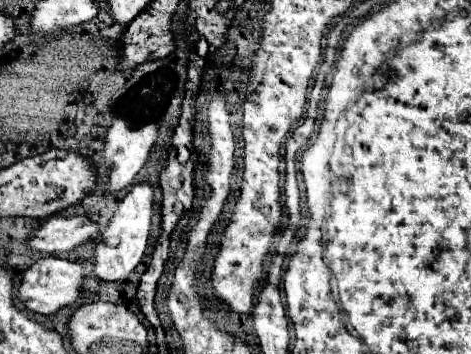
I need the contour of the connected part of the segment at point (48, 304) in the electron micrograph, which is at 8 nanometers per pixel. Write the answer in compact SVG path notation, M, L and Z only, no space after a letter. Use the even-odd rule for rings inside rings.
M45 257L23 269L17 299L33 313L51 315L51 313L57 313L61 307L71 305L77 299L81 283L83 283L83 265L67 259Z

